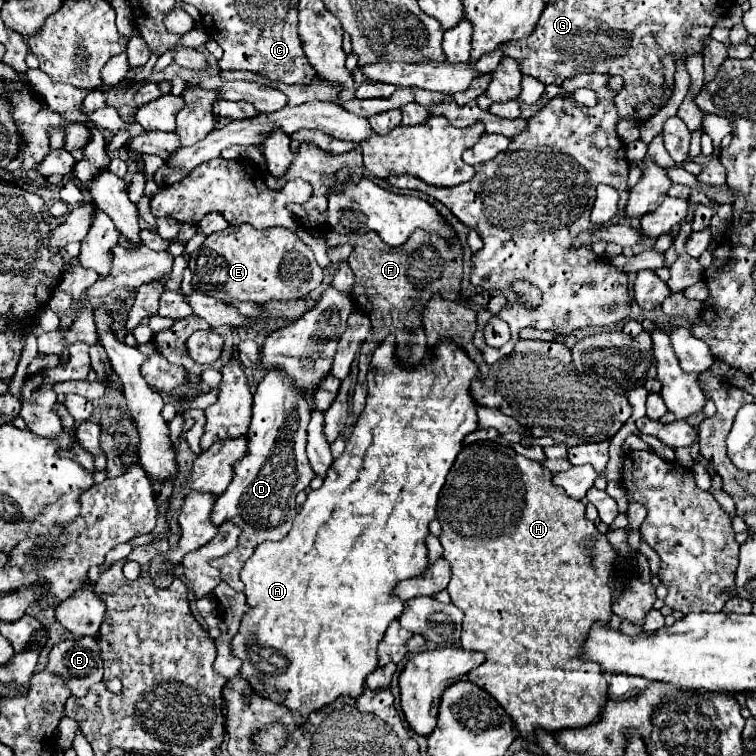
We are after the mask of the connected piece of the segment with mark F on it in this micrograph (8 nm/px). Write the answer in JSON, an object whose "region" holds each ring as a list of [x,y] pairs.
{"region":[[[330,232],[326,244],[338,246],[352,242],[354,252],[348,258],[352,272],[356,274],[352,304],[364,312],[372,322],[372,332],[366,342],[382,344],[388,336],[396,338],[396,360],[408,368],[424,362],[428,354],[426,334],[422,328],[422,308],[430,296],[440,294],[444,300],[456,300],[462,278],[462,246],[458,240],[448,244],[428,232],[414,232],[400,248],[388,248],[376,232],[340,236]]]}

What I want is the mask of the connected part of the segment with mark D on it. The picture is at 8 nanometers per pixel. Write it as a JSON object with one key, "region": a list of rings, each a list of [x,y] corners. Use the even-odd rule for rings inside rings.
{"region":[[[270,370],[266,372],[266,376],[262,378],[262,382],[258,384],[256,388],[256,394],[254,394],[254,404],[252,404],[252,422],[248,426],[248,432],[246,432],[246,440],[248,440],[248,446],[246,446],[246,456],[240,458],[238,462],[234,462],[234,478],[230,482],[230,486],[226,488],[226,492],[222,496],[216,498],[214,502],[214,508],[212,508],[212,514],[210,514],[210,520],[214,526],[220,526],[224,522],[232,522],[236,524],[242,534],[240,534],[240,540],[238,540],[238,546],[224,554],[222,558],[216,558],[212,560],[212,566],[220,570],[222,574],[222,580],[234,588],[236,592],[242,592],[244,590],[244,584],[240,582],[238,574],[244,566],[244,562],[254,554],[254,548],[260,544],[260,542],[266,542],[266,540],[282,540],[290,526],[292,526],[292,520],[296,516],[296,494],[306,490],[312,482],[312,478],[316,476],[308,464],[308,458],[306,458],[306,426],[308,426],[308,420],[310,420],[310,404],[306,402],[306,398],[292,386],[292,380],[288,376],[284,376],[280,370]]]}

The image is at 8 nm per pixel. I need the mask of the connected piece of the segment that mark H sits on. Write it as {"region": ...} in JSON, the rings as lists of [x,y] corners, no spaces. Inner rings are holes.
{"region":[[[470,444],[466,446],[454,466],[450,468],[448,476],[446,476],[446,484],[440,492],[440,500],[438,500],[438,512],[436,518],[442,524],[442,534],[440,534],[440,544],[444,548],[444,558],[452,564],[452,580],[448,584],[448,592],[452,602],[464,612],[464,622],[462,622],[462,648],[464,650],[478,650],[486,654],[486,662],[472,670],[468,674],[468,680],[474,682],[476,686],[484,688],[490,696],[494,696],[498,700],[498,704],[510,714],[512,718],[512,726],[518,730],[518,736],[528,740],[528,742],[536,742],[536,730],[544,728],[550,734],[556,734],[558,730],[564,728],[586,728],[590,724],[594,724],[606,702],[608,702],[608,682],[602,676],[602,670],[598,664],[588,662],[584,664],[580,654],[582,654],[582,646],[588,638],[588,632],[592,628],[594,622],[602,622],[608,624],[610,616],[612,616],[612,590],[610,590],[610,574],[612,574],[612,564],[616,558],[616,552],[612,548],[612,544],[608,542],[608,538],[604,534],[600,534],[596,530],[596,524],[590,522],[586,518],[586,506],[578,500],[572,500],[570,496],[566,496],[566,492],[560,486],[552,484],[552,472],[544,470],[540,466],[540,462],[528,460],[520,454],[516,454],[512,448],[502,448],[496,444]]]}

